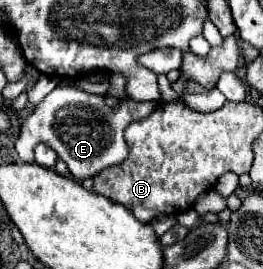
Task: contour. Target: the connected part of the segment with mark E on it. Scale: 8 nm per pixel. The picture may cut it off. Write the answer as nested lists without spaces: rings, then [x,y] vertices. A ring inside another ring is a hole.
[[[74,86],[54,88],[50,94],[60,94],[60,100],[46,96],[46,100],[34,108],[34,112],[22,122],[16,150],[22,162],[32,162],[34,148],[44,142],[68,164],[68,170],[76,180],[94,178],[100,170],[122,164],[130,154],[124,130],[156,110],[156,102],[134,102],[128,98],[110,106],[102,94],[90,94]]]

